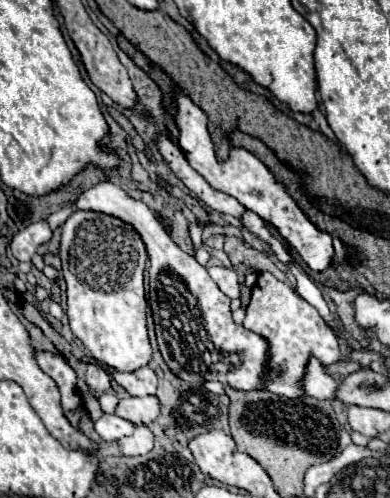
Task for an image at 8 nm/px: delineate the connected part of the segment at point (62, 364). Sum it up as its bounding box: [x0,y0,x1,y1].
[36,351,82,423]

